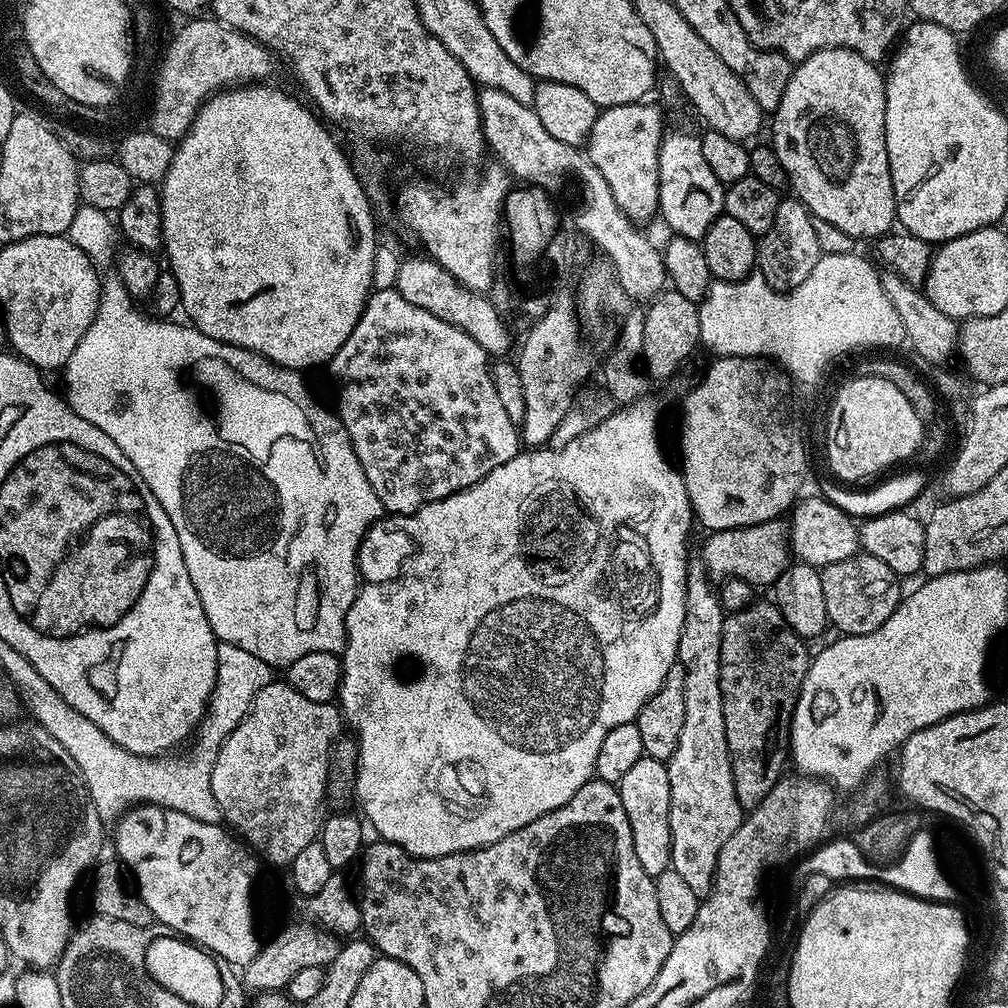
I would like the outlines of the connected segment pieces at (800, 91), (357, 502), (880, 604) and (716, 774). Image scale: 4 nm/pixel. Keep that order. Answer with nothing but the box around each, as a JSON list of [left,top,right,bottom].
[[770,48,897,242],[62,279,385,670],[821,552,903,636],[666,558,745,897]]

